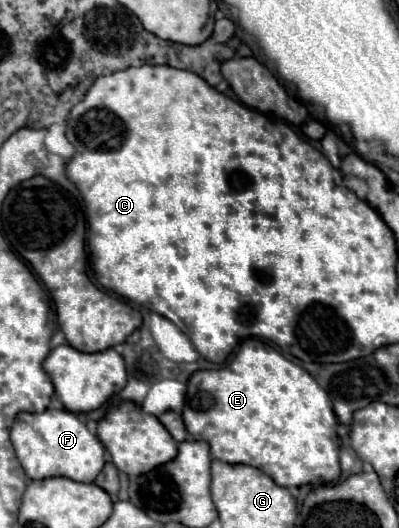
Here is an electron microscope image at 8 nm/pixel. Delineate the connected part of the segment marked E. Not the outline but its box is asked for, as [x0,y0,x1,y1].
[182,339,340,486]

